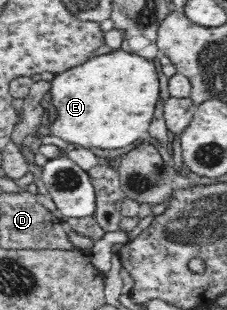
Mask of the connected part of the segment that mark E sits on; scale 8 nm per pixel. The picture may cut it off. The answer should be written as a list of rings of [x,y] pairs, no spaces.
[[[118,49],[108,55],[92,57],[82,65],[55,74],[50,84],[49,94],[55,113],[50,123],[51,135],[62,139],[70,148],[76,145],[76,147],[90,150],[120,149],[134,143],[136,139],[148,137],[160,92],[154,63]]]

